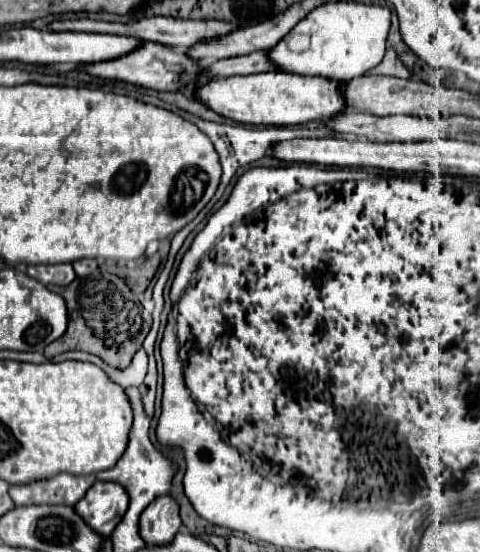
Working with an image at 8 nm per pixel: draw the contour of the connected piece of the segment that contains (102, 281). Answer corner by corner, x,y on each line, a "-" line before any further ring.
100,273
96,277
74,279
74,283
66,287
48,285
50,291
62,295
68,307
68,329
62,339
56,339
50,347
46,347
46,357
52,359
64,351
86,351
98,355
104,363
116,369
124,369
130,365
134,353
142,347
150,327
152,315
144,311
140,299
128,289
128,285
110,273

